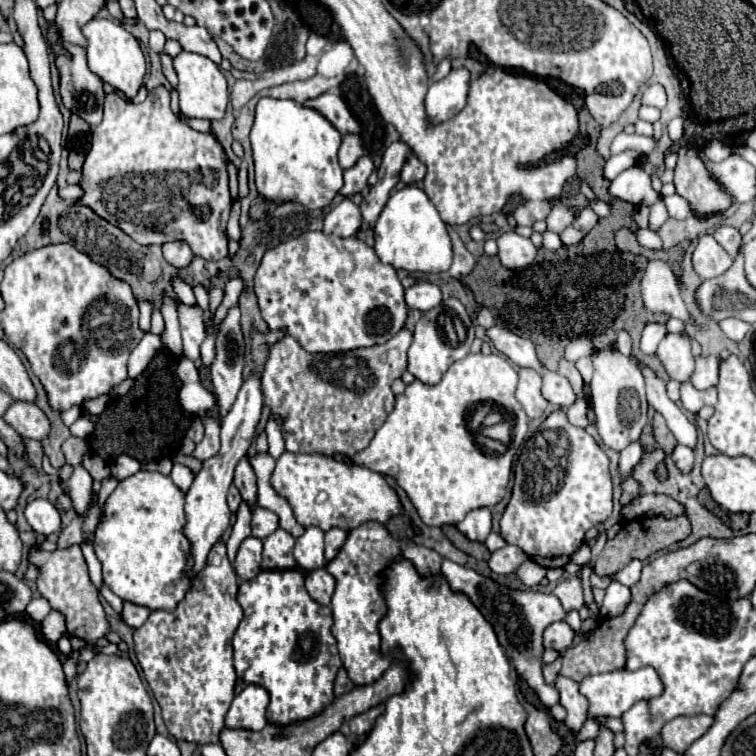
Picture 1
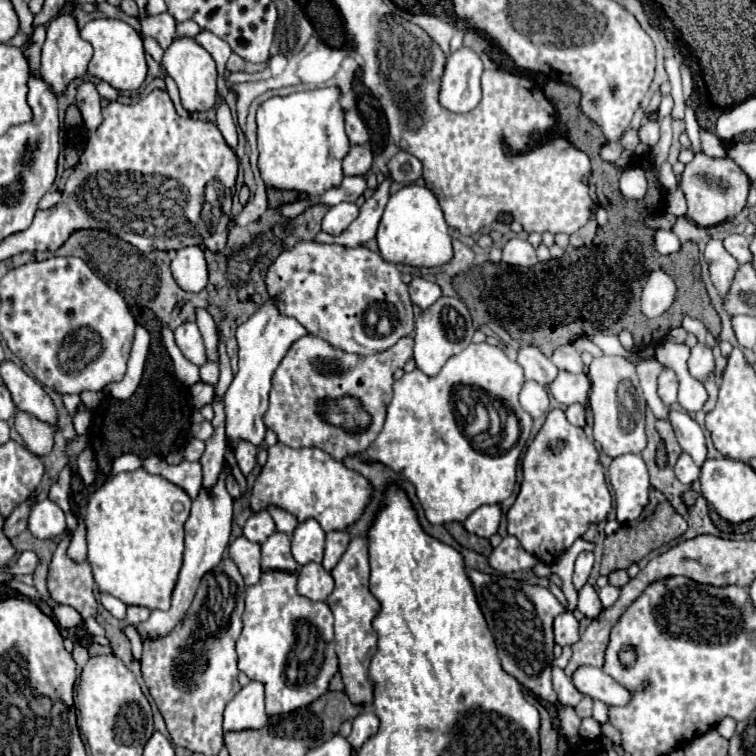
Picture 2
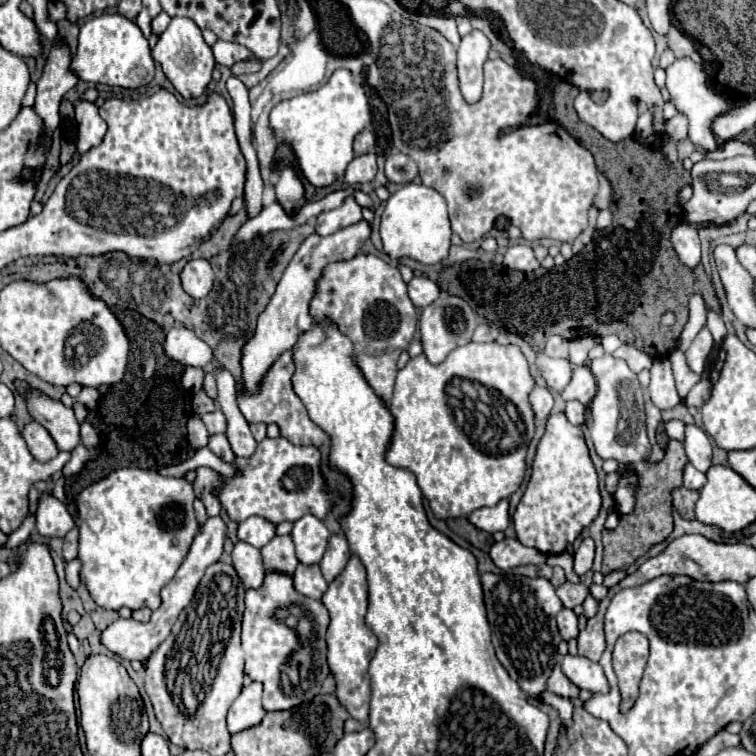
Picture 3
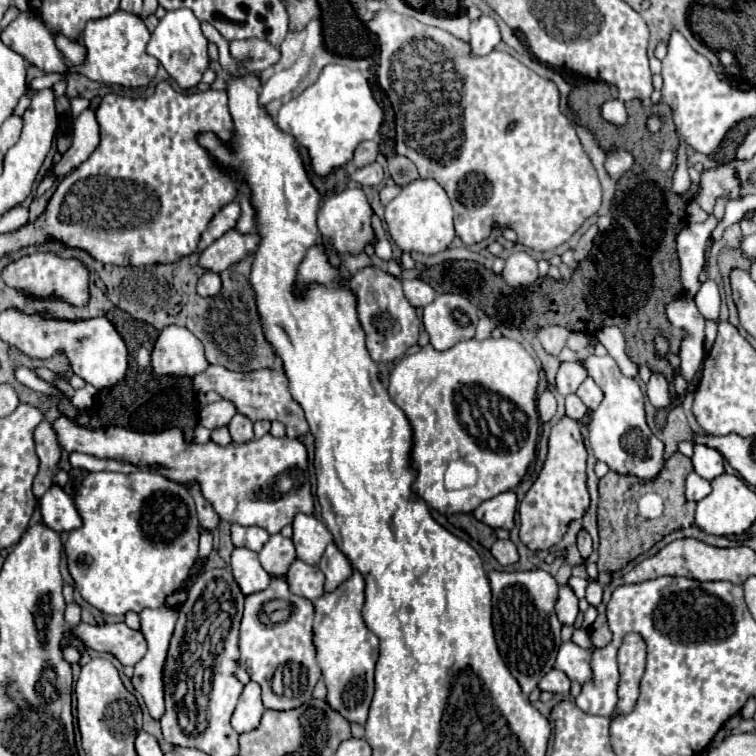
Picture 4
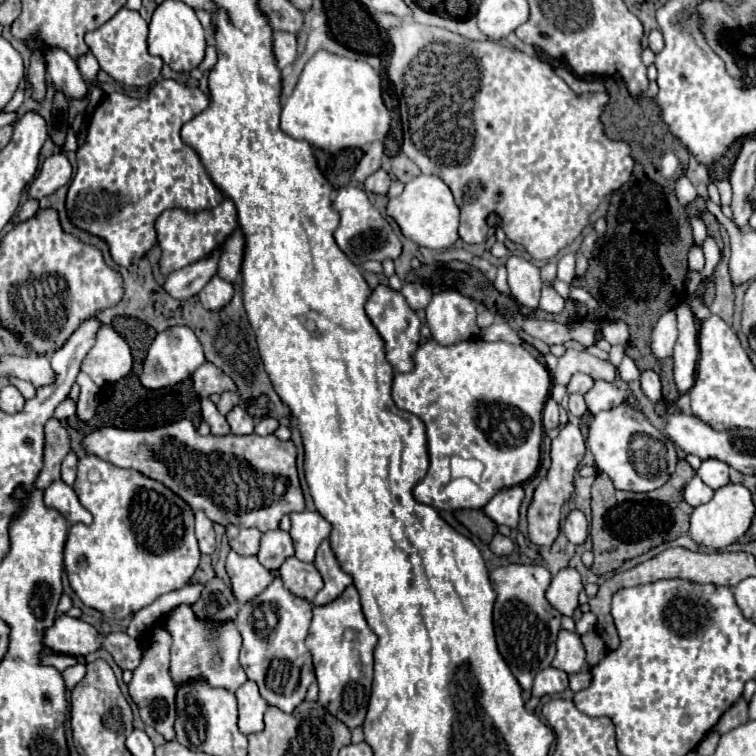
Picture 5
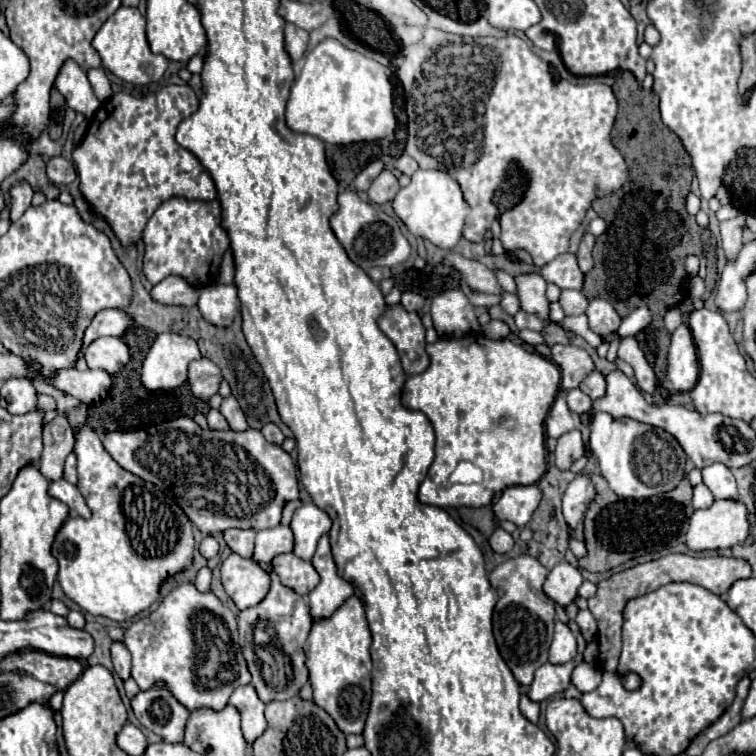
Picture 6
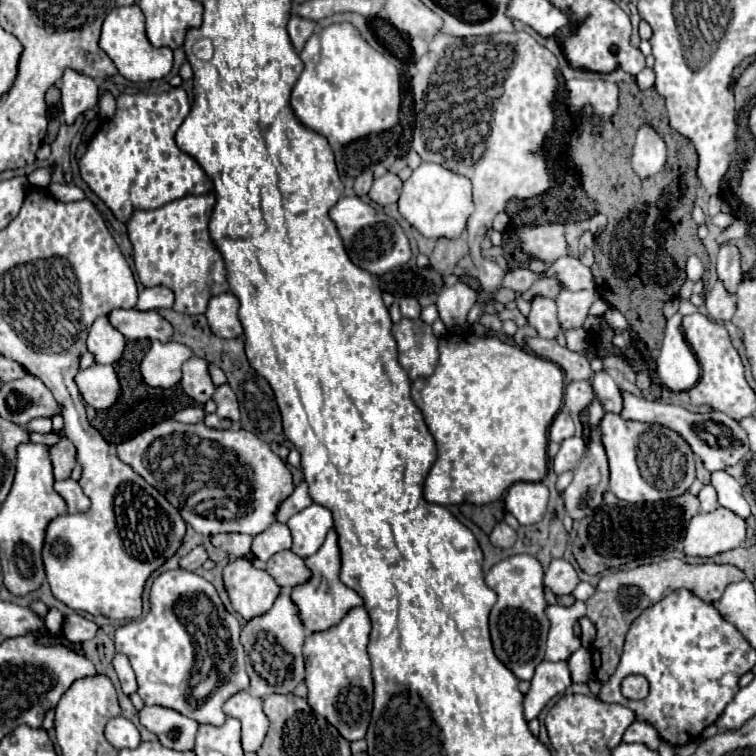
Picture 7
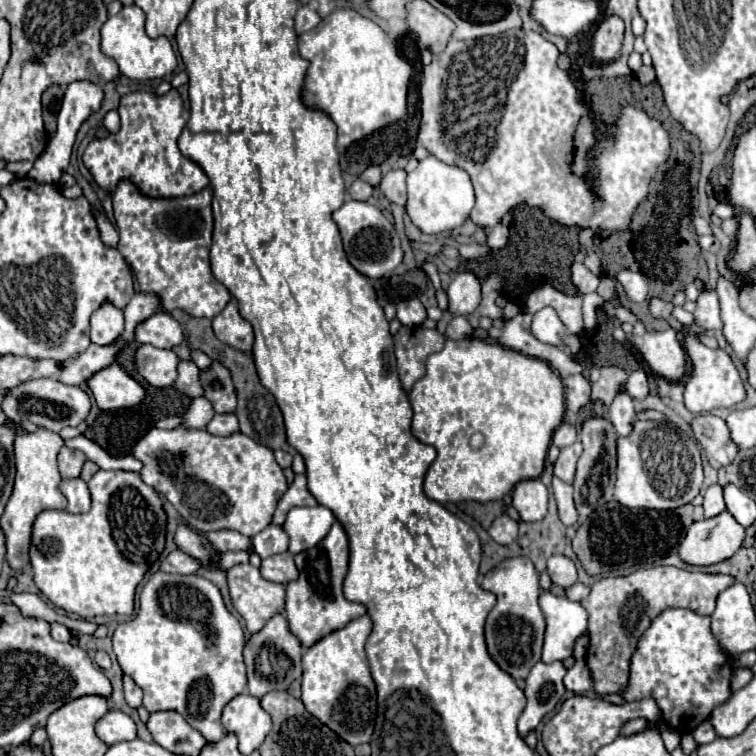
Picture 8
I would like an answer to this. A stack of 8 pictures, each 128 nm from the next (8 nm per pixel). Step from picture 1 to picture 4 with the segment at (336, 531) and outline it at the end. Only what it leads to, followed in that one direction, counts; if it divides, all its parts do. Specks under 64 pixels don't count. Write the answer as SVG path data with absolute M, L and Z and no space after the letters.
M334 542L328 544L328 548L326 548L326 552L324 552L324 556L322 556L318 566L320 566L320 570L326 576L326 586L324 586L326 592L330 592L338 584L342 584L352 574L352 570L354 570L350 560L338 550L338 546Z

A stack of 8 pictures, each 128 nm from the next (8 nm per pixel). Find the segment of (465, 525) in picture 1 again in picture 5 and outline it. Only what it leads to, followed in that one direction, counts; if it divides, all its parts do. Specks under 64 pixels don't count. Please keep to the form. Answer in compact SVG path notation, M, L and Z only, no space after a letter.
M514 486L514 488L500 490L484 506L484 514L488 518L492 518L496 524L504 524L508 528L516 528L518 526L518 510L520 510L522 498L524 498L522 486Z

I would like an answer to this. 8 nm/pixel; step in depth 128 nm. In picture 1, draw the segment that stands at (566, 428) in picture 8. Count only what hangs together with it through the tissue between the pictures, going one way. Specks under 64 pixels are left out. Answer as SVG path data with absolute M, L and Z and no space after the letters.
M522 368L518 388L516 388L516 400L522 404L530 420L540 418L548 408L548 402L542 398L540 388L542 388L542 376L536 370Z

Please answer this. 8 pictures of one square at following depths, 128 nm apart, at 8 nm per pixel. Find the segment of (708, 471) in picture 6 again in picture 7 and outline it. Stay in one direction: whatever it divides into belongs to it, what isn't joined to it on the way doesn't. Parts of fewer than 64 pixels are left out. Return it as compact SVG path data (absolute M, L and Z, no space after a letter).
M724 470L712 472L710 476L710 484L714 486L716 494L718 494L718 504L736 512L742 518L750 516L750 506L742 496L742 486L736 482L734 476L730 476Z

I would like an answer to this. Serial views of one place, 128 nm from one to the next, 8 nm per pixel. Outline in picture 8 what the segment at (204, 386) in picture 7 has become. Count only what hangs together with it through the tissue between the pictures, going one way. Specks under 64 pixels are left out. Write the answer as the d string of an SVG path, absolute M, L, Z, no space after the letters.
M192 360L180 362L176 388L190 398L198 398L204 394L204 388L200 386L200 368Z

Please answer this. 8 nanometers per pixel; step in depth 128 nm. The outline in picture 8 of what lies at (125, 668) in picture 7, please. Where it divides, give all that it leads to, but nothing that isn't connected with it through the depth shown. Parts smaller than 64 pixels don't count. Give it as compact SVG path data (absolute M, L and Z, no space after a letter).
M124 674L122 680L126 702L132 708L138 708L142 704L142 690L136 686L136 682L132 682L132 678L128 678L128 674Z

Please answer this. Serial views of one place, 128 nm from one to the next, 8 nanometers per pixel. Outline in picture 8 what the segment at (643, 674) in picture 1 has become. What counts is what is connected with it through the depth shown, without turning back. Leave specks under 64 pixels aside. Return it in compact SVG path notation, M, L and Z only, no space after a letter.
M552 592L540 594L540 608L546 618L546 638L542 662L566 660L572 654L574 642L588 628L586 610L580 602L558 598Z

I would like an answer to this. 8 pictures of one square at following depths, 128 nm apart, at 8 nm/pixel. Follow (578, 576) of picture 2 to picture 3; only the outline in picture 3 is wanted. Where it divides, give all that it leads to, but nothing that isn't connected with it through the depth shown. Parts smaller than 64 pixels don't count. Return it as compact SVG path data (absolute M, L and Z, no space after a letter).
M584 538L580 548L574 554L574 572L578 576L586 574L592 568L592 560L594 560L594 540L592 538Z

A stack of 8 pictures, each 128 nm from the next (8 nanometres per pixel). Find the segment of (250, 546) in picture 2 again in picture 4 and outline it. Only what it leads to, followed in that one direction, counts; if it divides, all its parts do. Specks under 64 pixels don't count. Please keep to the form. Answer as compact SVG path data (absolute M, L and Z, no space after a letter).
M234 548L230 568L244 594L260 592L270 582L268 572L262 568L262 564L258 560L258 554L248 548Z

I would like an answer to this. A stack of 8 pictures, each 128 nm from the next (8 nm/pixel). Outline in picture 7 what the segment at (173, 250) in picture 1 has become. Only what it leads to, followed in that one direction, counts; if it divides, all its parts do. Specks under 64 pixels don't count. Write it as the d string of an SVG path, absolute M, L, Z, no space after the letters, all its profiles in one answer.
M232 292L210 298L206 318L212 332L220 338L236 338L242 334L242 326L238 320L238 298Z

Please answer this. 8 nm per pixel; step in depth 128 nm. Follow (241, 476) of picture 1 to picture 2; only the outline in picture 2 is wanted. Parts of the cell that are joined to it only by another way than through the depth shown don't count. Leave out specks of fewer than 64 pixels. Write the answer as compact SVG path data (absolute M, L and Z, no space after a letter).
M240 442L236 446L236 454L234 456L236 456L238 468L242 470L244 476L248 476L252 472L252 468L256 464L256 452L258 452L258 448L254 444L250 444L250 442Z

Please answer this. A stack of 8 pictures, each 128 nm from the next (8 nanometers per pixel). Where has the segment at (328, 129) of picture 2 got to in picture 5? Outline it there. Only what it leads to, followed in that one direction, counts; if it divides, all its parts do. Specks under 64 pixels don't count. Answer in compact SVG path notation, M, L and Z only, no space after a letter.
M320 50L304 66L300 80L282 106L280 128L308 144L338 154L346 148L362 148L364 144L382 140L390 128L390 112L382 102L380 72L366 62L348 60Z

